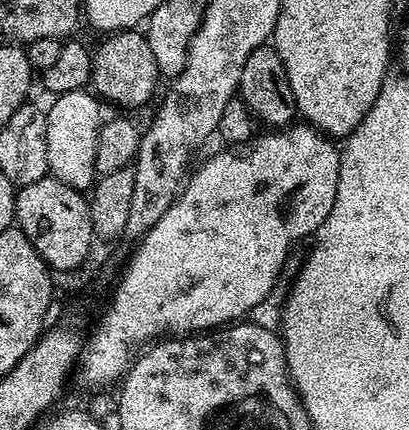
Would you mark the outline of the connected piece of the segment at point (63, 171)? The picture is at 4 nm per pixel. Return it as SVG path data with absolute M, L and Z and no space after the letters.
M82 90L80 92L68 92L67 94L63 94L62 96L56 97L52 102L54 104L51 106L48 105L45 114L45 117L47 118L47 162L49 163L49 175L52 176L53 179L63 182L67 186L71 186L78 190L92 189L99 175L97 167L95 166L95 146L99 146L99 130L103 123L103 115L101 116L101 107L103 107L102 101L98 99L92 91Z

